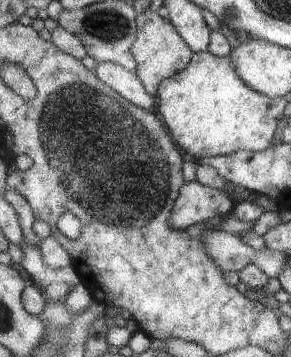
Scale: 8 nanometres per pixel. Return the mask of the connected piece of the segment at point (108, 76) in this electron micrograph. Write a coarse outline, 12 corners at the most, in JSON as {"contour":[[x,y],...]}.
{"contour":[[112,62],[98,63],[101,80],[147,110],[158,99],[137,72]]}

